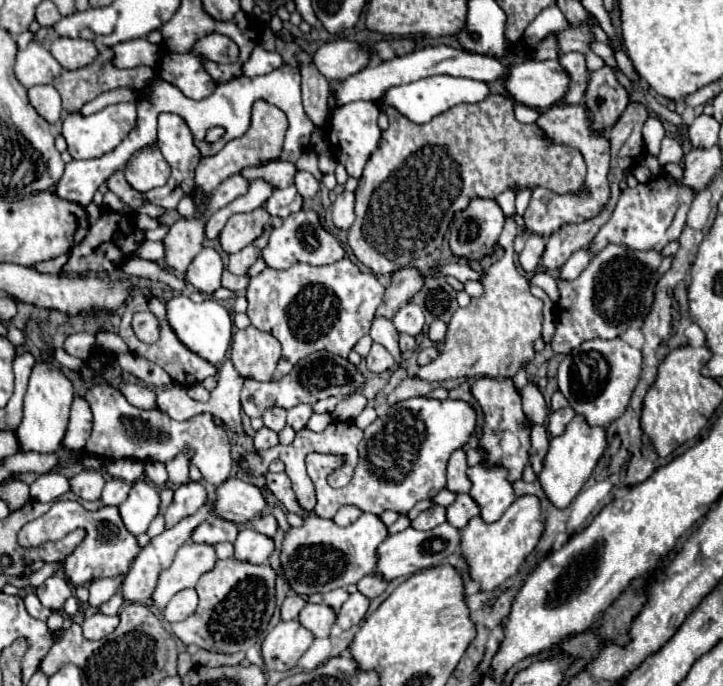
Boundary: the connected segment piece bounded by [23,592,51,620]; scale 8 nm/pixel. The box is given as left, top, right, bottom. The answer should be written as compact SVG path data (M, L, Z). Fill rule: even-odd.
M33 592L25 594L23 600L25 600L25 606L27 606L27 612L29 612L33 618L39 618L39 620L47 620L47 618L49 618L51 610L47 610Z

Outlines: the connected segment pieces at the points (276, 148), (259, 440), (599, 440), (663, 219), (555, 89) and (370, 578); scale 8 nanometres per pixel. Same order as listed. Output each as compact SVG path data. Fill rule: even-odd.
M263 100L255 102L255 106L251 110L251 126L249 126L247 134L243 134L243 138L233 138L231 142L227 142L219 154L201 158L201 162L197 166L197 172L195 172L197 190L205 196L211 196L213 188L219 186L219 182L223 182L225 178L229 178L233 174L239 174L245 168L275 160L281 154L285 130L287 130L287 118L279 108L275 108L275 106L271 106Z
M261 428L255 432L255 448L257 450L265 450L265 448L271 448L271 446L277 446L279 440L277 440L277 432L269 430L269 428Z
M579 414L569 422L567 430L561 436L551 438L551 446L545 456L545 468L537 478L539 478L545 494L557 508L567 508L573 502L573 498L579 494L579 490L589 480L605 446L607 446L605 428L587 426L587 422L583 422L583 418L579 418Z
M669 176L649 180L647 184L639 184L635 188L625 188L621 192L621 198L619 198L609 222L599 230L599 234L595 236L595 240L591 244L593 254L597 254L601 248L605 248L611 242L625 244L635 250L647 250L647 248L661 250L671 240L679 238L679 234L685 226L685 216L689 212L689 204L693 198L695 198L695 194L689 188L677 186L675 180Z
M529 58L509 66L505 86L511 98L529 108L551 108L565 98L569 82L559 60L535 62Z
M367 574L363 576L359 582L357 582L357 588L367 596L367 598L375 598L379 596L381 592L385 592L389 582L383 582L383 578L379 578L379 574Z

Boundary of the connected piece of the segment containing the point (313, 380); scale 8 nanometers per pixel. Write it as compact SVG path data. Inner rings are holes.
M315 352L315 354L299 360L295 364L295 368L281 380L269 380L269 382L245 380L243 392L241 392L241 406L247 416L255 418L255 416L261 416L271 406L293 408L301 402L313 404L313 402L317 402L321 398L329 398L329 396L347 396L355 388L363 388L365 382L367 382L367 378L347 358L341 358L341 356L329 354L329 352Z

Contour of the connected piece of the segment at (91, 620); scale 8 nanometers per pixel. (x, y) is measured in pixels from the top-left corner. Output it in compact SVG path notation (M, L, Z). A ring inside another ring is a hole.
M101 612L85 618L85 622L81 624L83 628L83 636L87 640L101 640L107 634L111 634L119 624L119 616L105 616Z

